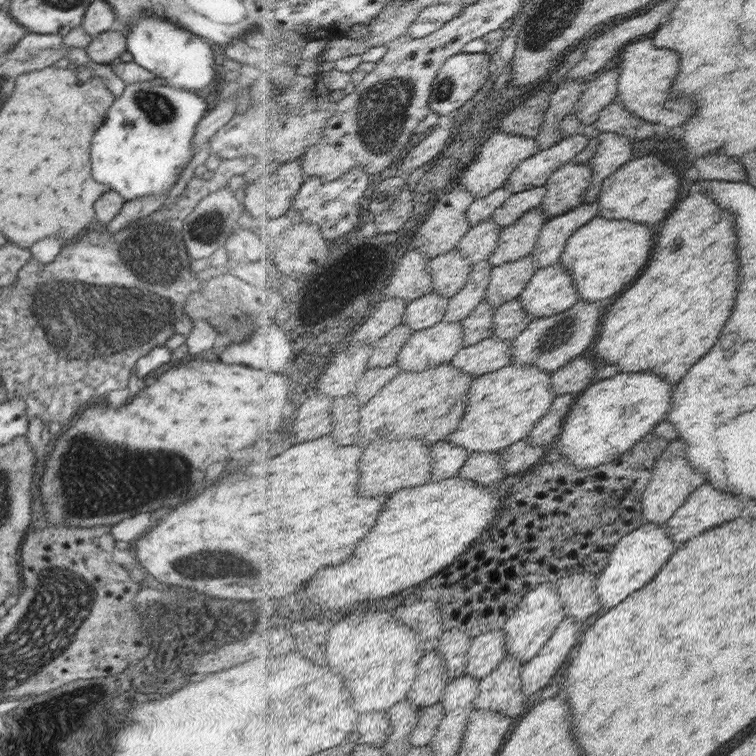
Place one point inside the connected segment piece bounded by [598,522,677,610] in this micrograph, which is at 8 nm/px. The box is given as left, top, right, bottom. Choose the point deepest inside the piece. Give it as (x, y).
(640, 557)

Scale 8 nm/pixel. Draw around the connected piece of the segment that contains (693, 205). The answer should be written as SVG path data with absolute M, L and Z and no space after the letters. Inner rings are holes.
M701 180L690 185L690 194L684 194L668 218L664 232L656 240L651 263L644 275L616 301L604 318L599 339L593 348L594 355L603 364L617 364L619 372L655 372L666 376L665 380L670 380L674 386L680 384L690 368L714 346L722 326L732 314L738 286L738 276L734 276L738 274L734 216L713 198L708 198L702 181L706 182Z

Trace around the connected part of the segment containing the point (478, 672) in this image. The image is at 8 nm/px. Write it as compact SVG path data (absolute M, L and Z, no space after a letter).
M506 628L475 638L470 649L467 674L485 679L490 676L508 656Z

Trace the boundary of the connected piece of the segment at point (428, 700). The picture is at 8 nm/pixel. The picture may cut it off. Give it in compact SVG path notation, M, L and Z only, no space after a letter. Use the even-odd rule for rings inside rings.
M426 652L420 663L418 678L409 694L411 703L424 708L443 702L450 682L447 672L447 660L441 652Z

